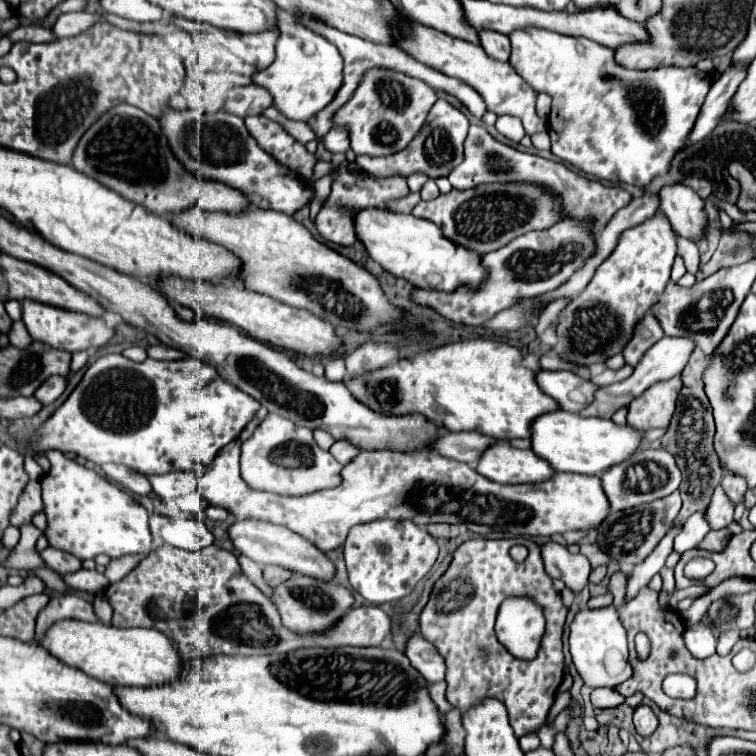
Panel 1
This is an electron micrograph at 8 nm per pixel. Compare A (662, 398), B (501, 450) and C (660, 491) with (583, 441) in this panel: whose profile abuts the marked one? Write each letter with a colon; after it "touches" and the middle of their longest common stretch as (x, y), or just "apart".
A: touches (634, 427)
B: touches (545, 460)
C: touches (621, 461)

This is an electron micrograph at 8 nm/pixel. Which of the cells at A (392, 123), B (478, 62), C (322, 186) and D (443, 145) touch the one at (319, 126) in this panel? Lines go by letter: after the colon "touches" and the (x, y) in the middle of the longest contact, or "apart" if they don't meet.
A: touches (390, 69)
B: touches (446, 74)
C: apart
D: touches (467, 113)

